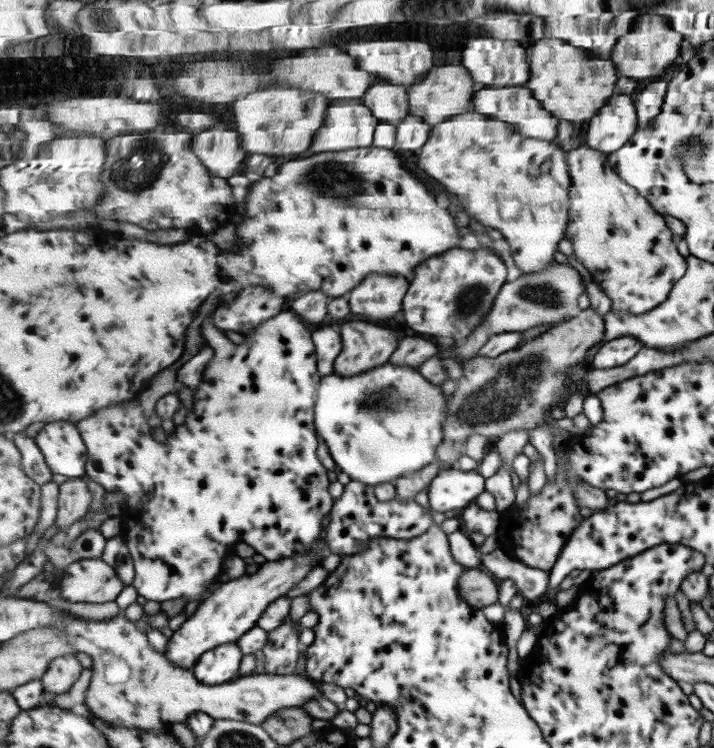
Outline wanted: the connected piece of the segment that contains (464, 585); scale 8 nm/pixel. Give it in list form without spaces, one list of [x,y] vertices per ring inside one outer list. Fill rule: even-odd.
[[[482,567],[466,568],[463,578],[459,579],[459,592],[465,602],[477,608],[499,602],[499,581]]]

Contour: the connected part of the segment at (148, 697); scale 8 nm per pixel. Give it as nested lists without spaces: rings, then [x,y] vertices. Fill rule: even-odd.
[[[123,614],[104,621],[91,621],[78,617],[65,620],[63,623],[59,627],[54,625],[53,628],[66,633],[77,654],[86,652],[94,660],[92,676],[86,692],[87,706],[97,718],[123,726],[123,728],[139,728],[145,732],[168,732],[172,724],[177,724],[177,722],[187,724],[189,717],[195,712],[205,712],[215,719],[246,720],[251,724],[261,725],[266,718],[277,713],[278,710],[305,706],[307,702],[313,702],[315,698],[323,696],[319,682],[311,679],[307,674],[303,676],[299,674],[249,674],[217,686],[203,684],[195,678],[193,668],[184,669],[177,664],[171,664],[167,656],[151,645],[148,634],[142,632],[135,622],[128,620]]]

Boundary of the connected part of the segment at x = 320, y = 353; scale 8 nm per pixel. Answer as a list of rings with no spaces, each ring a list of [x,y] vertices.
[[[321,328],[315,332],[317,345],[317,368],[321,376],[335,373],[335,358],[343,352],[343,336],[335,328]]]

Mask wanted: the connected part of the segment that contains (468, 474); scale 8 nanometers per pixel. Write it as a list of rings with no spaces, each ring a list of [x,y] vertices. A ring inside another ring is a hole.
[[[459,468],[443,469],[427,489],[432,510],[448,514],[451,510],[467,509],[485,492],[485,477],[479,469],[463,471]]]

